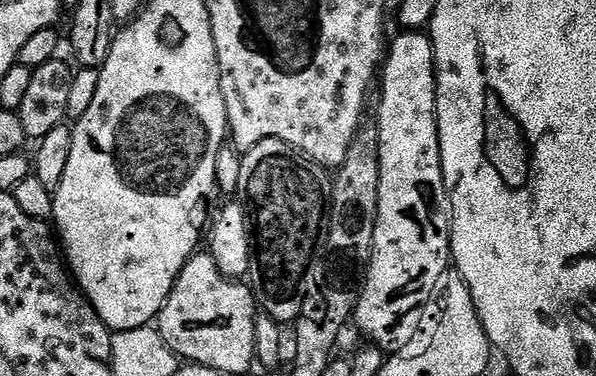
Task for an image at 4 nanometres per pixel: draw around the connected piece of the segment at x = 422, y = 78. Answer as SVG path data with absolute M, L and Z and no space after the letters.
M408 29L396 40L391 40L386 51L386 58L382 64L382 83L384 79L384 92L380 95L380 116L374 119L380 129L380 180L378 181L378 221L374 225L374 249L372 260L368 266L368 276L364 282L364 288L360 294L360 300L356 306L354 327L357 327L365 335L369 344L376 344L385 353L403 352L408 343L409 336L416 330L417 319L420 312L415 312L415 305L428 296L429 288L435 283L436 276L452 263L452 201L448 184L444 181L442 173L442 161L440 160L440 134L438 133L438 121L436 120L436 62L434 61L434 49L431 38L427 34L416 29Z

